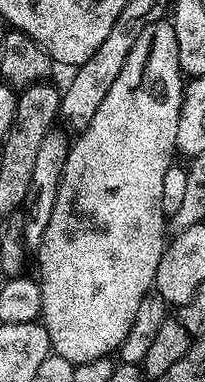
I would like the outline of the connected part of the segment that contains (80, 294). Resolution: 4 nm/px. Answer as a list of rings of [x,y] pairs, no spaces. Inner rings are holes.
[[[167,19],[149,23],[149,27],[145,27],[145,31],[141,31],[141,35],[137,35],[137,43],[133,43],[133,51],[129,51],[129,59],[125,59],[125,67],[121,67],[121,75],[117,75],[113,87],[109,87],[109,95],[105,95],[101,107],[97,107],[97,115],[93,115],[93,119],[87,124],[86,129],[72,140],[71,150],[65,159],[65,171],[61,175],[57,199],[53,203],[53,215],[50,217],[49,227],[45,227],[45,235],[37,247],[37,253],[39,253],[37,280],[43,304],[41,324],[47,328],[53,353],[63,356],[74,366],[89,363],[93,359],[111,357],[118,350],[125,335],[129,335],[129,327],[133,327],[133,315],[137,315],[137,307],[141,303],[141,299],[147,293],[152,292],[157,275],[157,263],[161,263],[161,255],[165,248],[165,236],[163,237],[165,214],[161,207],[161,186],[165,179],[165,171],[169,171],[169,167],[173,163],[174,157],[171,156],[176,156],[177,153],[175,140],[177,139],[179,108],[183,106],[184,88],[185,77],[179,67],[177,31],[174,24]]]

